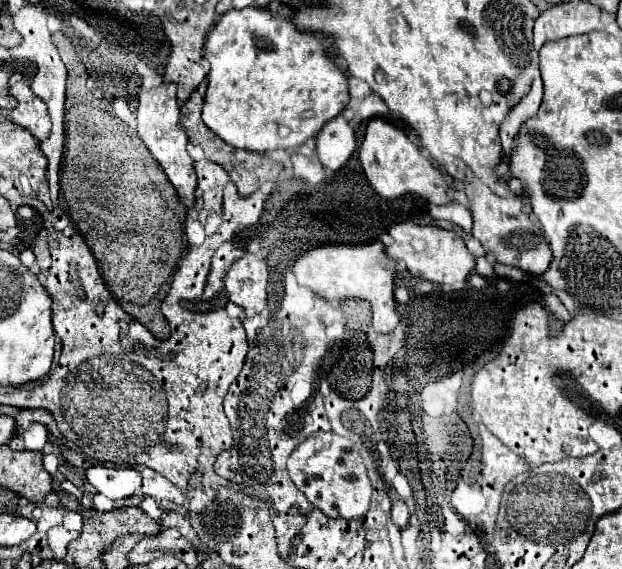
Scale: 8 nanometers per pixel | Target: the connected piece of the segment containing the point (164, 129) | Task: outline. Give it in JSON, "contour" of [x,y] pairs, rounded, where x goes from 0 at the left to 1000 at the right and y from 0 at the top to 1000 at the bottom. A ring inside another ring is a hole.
{"contour":[[[259,146],[249,156],[227,160],[223,163],[223,188],[220,188],[220,234],[227,248],[236,255],[236,262],[246,269],[246,276],[262,293],[265,308],[285,332],[291,353],[301,360],[301,367],[314,357],[314,329],[317,329],[317,308],[310,297],[310,279],[301,269],[301,234],[288,220],[288,185],[285,185],[285,149],[281,146]]]}

